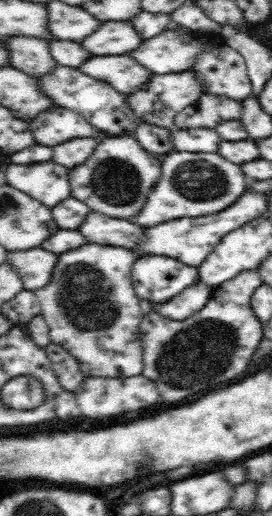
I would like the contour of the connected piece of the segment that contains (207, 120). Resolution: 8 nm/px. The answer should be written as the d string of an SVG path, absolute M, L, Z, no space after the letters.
M201 95L197 101L187 105L174 119L175 127L191 129L209 127L229 119L241 119L242 101L227 99L220 95Z

